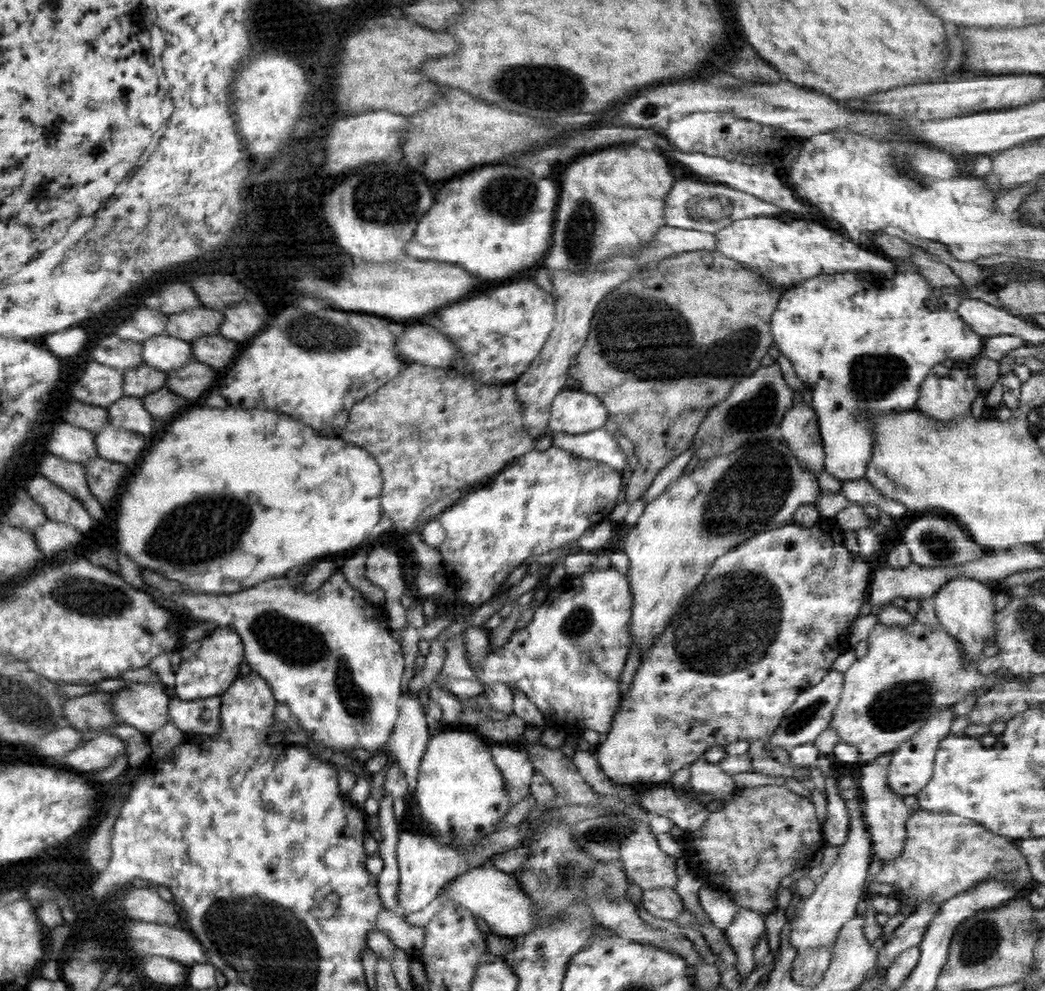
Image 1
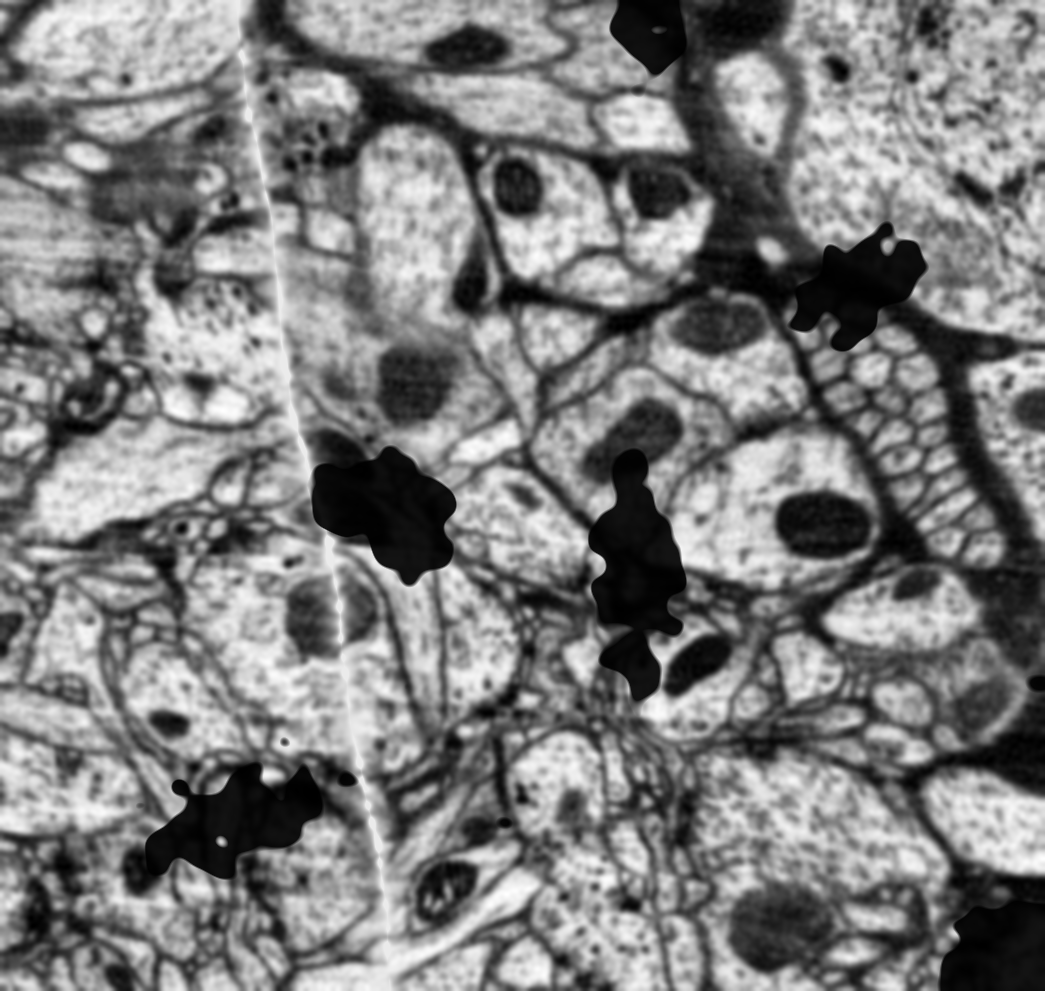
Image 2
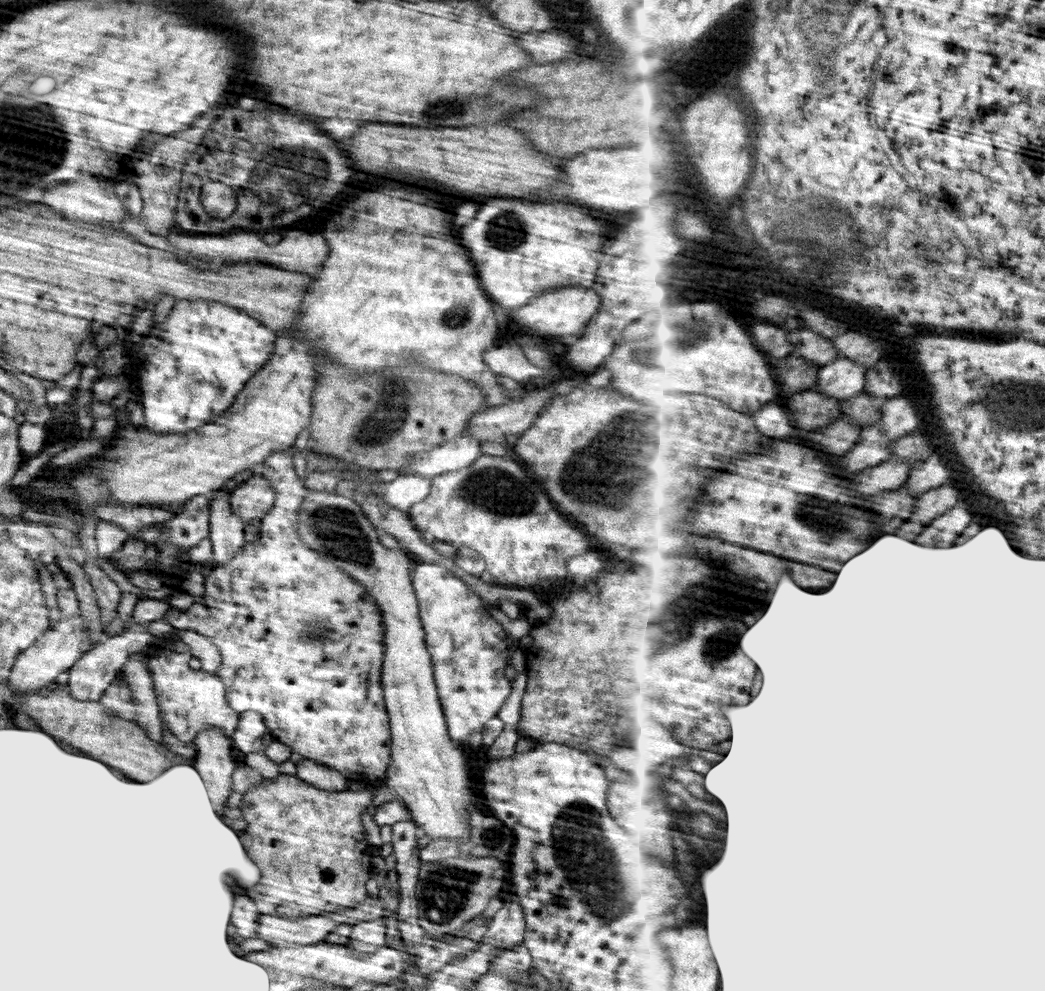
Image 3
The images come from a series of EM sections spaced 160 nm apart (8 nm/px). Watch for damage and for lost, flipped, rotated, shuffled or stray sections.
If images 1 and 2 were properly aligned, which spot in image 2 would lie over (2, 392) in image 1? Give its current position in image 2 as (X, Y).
(1044, 399)

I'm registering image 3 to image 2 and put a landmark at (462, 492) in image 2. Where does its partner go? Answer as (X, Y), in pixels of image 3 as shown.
(448, 497)

